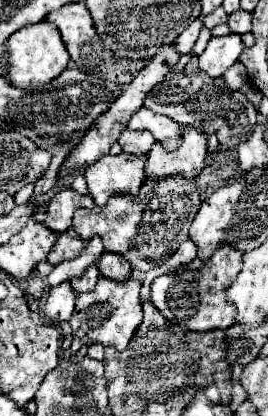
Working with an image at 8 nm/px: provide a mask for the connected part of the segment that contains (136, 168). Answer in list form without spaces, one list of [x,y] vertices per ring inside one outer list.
[[[105,154],[101,156],[95,164],[87,166],[83,170],[83,176],[87,180],[89,194],[93,196],[97,206],[105,206],[107,198],[119,192],[135,194],[139,186],[145,180],[143,164],[145,164],[145,154]]]

